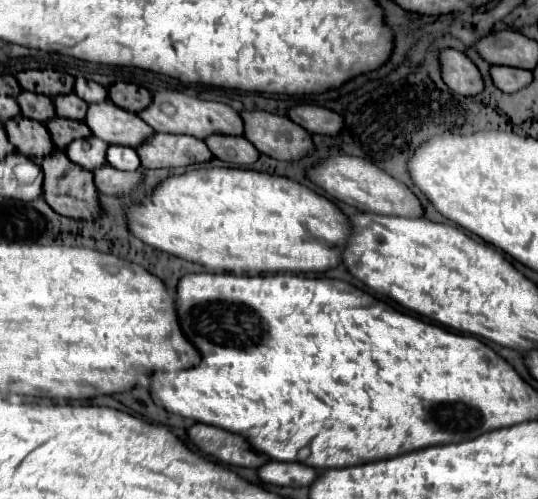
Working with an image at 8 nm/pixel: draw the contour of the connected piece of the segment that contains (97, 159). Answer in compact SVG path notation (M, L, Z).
M89 137L89 139L77 139L73 141L65 155L77 163L77 165L85 165L85 169L93 171L97 169L97 165L105 165L107 159L105 159L105 151L107 151L109 145L105 145L105 141L97 139L97 137Z

